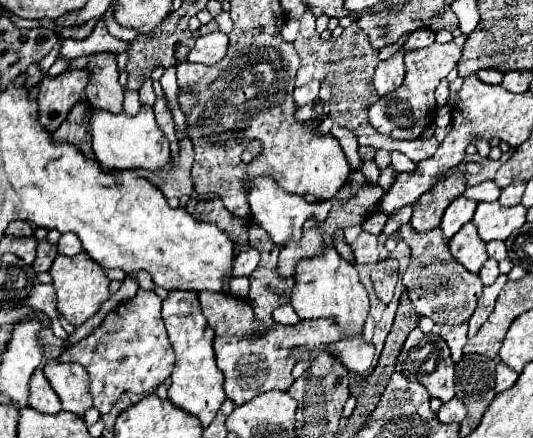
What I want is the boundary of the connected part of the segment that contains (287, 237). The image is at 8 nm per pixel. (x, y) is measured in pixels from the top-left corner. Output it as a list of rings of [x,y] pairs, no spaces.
[[[255,179],[253,187],[251,187],[251,195],[249,195],[249,203],[251,203],[251,215],[253,221],[265,229],[271,237],[271,241],[279,247],[285,247],[291,241],[301,241],[303,235],[303,223],[315,215],[317,209],[329,209],[331,201],[315,201],[313,205],[309,205],[303,197],[281,191],[277,187],[277,183],[273,179]]]

